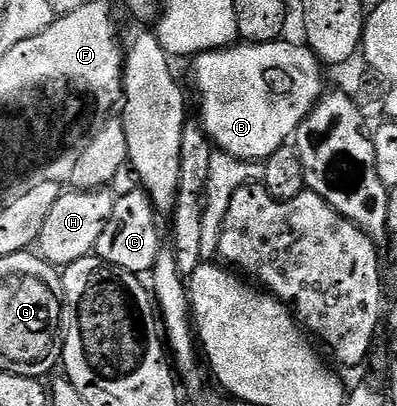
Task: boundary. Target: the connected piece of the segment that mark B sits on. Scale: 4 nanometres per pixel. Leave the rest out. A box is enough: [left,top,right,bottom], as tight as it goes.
[192,41,325,163]

